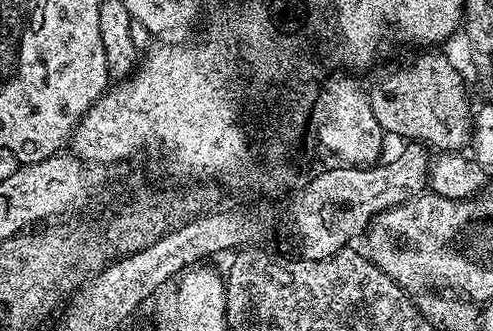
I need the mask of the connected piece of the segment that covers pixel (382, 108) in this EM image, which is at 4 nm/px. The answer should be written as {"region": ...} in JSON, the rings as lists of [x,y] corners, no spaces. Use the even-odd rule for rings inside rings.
{"region":[[[418,50],[411,60],[398,64],[395,68],[387,70],[383,76],[374,80],[374,85],[369,85],[368,95],[372,114],[376,114],[376,122],[383,133],[394,136],[403,136],[406,142],[421,142],[439,153],[462,152],[472,140],[472,107],[466,97],[466,84],[458,73],[458,68],[442,53],[442,50]]]}

